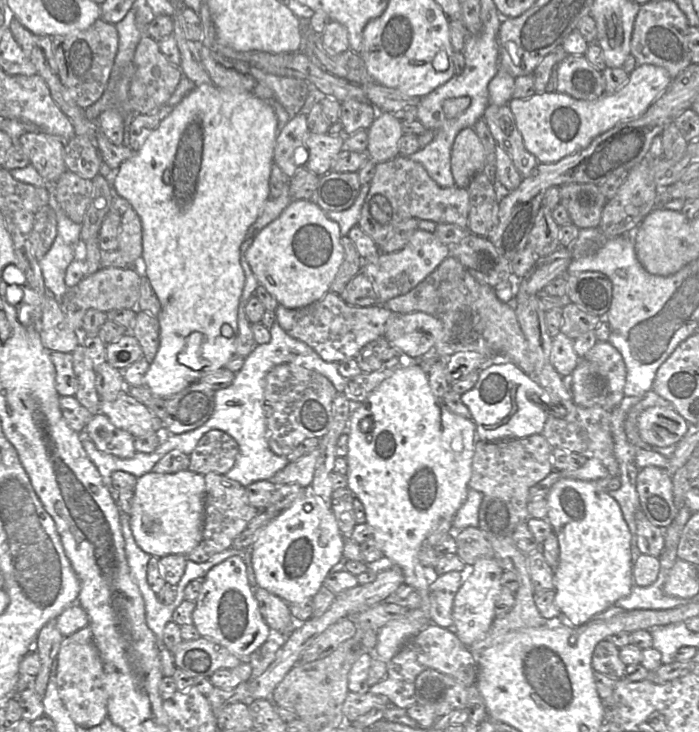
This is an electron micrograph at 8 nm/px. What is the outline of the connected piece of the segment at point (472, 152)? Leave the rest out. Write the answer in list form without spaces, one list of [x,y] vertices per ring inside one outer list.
[[[474,127],[464,128],[456,135],[451,150],[451,172],[455,186],[469,186],[476,173],[485,166],[485,154]]]

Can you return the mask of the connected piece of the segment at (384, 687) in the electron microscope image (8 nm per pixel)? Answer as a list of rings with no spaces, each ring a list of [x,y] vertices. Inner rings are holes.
[[[430,623],[401,647],[387,663],[386,676],[375,685],[369,687],[368,691],[373,694],[386,695],[391,704],[407,709],[416,703],[415,680],[426,669],[435,669],[448,674],[468,687],[475,684],[477,680],[477,657],[459,640],[454,630]]]

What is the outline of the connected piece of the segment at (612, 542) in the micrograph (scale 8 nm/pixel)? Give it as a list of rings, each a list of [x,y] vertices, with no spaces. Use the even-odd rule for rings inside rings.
[[[562,478],[553,485],[546,499],[547,519],[559,544],[559,564],[554,569],[555,605],[574,626],[582,626],[595,614],[604,612],[631,593],[634,586],[632,534],[619,503],[608,492],[599,489],[596,482]]]

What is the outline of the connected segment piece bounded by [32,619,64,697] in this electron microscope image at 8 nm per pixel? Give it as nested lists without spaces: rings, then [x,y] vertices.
[[[56,619],[49,621],[39,632],[34,649],[41,659],[41,669],[35,679],[35,692],[44,696],[53,661],[57,658],[64,637],[59,632]]]

